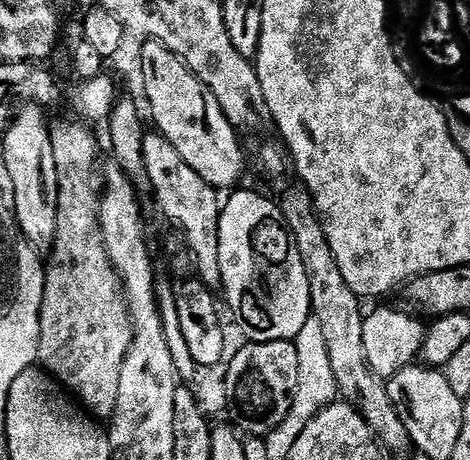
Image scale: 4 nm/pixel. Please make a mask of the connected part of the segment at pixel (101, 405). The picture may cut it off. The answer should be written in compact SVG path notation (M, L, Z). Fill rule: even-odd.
M76 119L73 120L61 120L58 124L54 123L49 130L59 182L59 222L55 226L55 242L45 264L45 289L39 318L37 358L40 367L58 384L68 389L94 417L109 418L112 417L115 402L119 398L119 374L123 370L127 350L133 341L133 320L129 316L129 304L125 300L121 279L113 268L101 237L99 221L103 176L99 168L97 172L97 140L93 137L94 129Z

